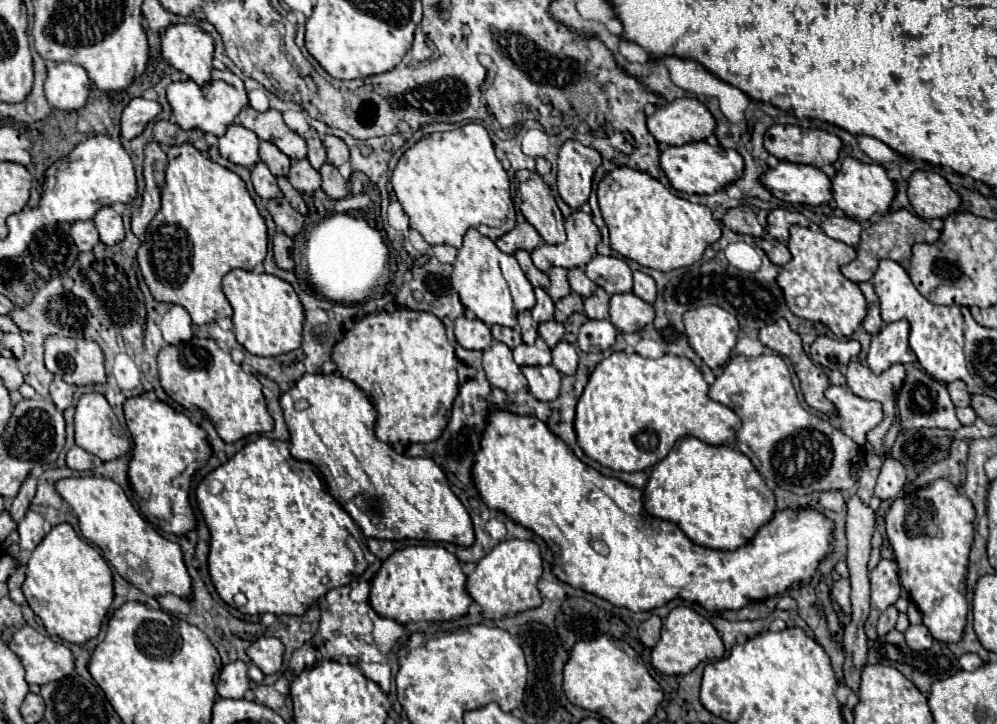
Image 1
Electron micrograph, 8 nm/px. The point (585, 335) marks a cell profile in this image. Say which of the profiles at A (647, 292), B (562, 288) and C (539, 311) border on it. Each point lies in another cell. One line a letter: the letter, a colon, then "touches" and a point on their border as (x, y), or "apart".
A: apart
B: apart
C: apart

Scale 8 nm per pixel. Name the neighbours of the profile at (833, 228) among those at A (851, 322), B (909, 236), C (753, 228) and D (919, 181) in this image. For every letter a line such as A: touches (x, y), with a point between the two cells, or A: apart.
A: touches (838, 239)
B: touches (859, 238)
C: apart
D: apart

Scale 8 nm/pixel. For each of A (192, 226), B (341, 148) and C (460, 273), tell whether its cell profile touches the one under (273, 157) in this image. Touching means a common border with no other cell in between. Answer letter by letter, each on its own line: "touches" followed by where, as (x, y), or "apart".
A: apart
B: apart
C: apart

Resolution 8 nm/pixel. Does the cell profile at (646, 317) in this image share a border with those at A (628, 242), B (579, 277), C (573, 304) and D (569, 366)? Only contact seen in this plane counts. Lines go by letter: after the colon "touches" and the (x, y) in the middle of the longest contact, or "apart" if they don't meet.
A: apart
B: apart
C: apart
D: apart

